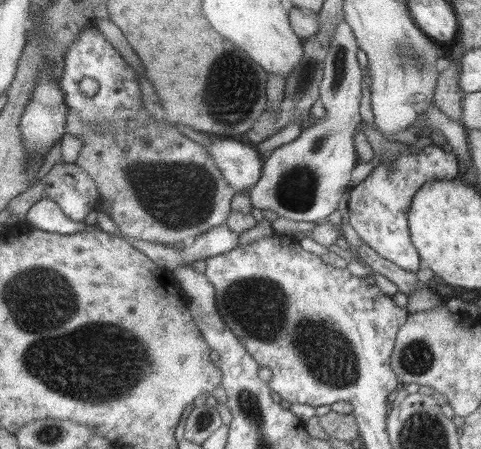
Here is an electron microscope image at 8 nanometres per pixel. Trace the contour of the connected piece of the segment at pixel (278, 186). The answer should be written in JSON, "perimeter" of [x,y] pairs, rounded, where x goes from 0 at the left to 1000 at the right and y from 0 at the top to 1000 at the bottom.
{"perimeter":[[[713,45],[684,105],[674,171],[665,187],[674,261],[657,265],[651,281],[630,287],[613,312],[570,330],[563,345],[547,359],[538,401],[524,416],[497,425],[516,432],[526,461],[565,468],[580,483],[617,494],[680,488],[701,468],[713,432],[728,421],[730,379],[746,365],[736,303],[753,269],[746,254],[753,156],[742,116],[742,87],[726,53]]]}

